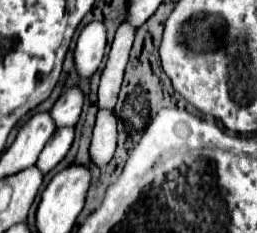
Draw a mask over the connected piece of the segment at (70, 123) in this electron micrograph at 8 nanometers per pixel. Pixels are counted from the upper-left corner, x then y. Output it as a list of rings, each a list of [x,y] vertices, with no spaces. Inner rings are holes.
[[[73,87],[73,89],[63,91],[63,95],[53,105],[49,115],[57,129],[75,127],[75,123],[79,121],[79,115],[81,115],[81,107],[83,107],[83,91]]]

